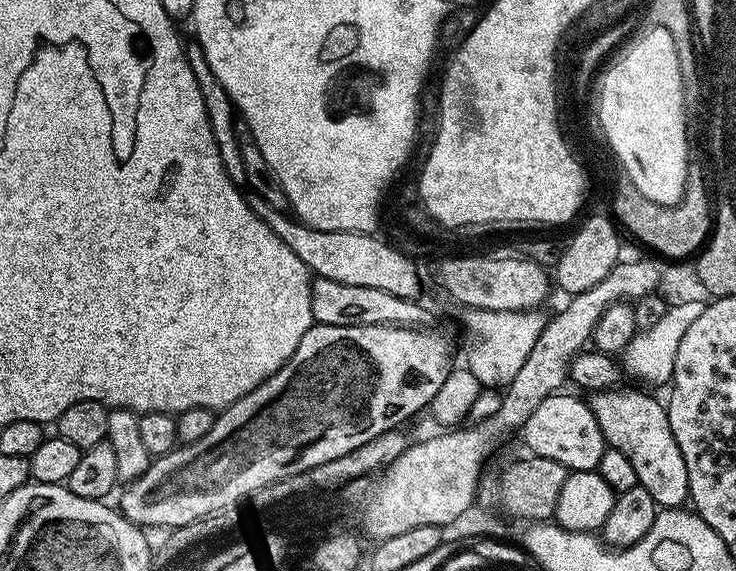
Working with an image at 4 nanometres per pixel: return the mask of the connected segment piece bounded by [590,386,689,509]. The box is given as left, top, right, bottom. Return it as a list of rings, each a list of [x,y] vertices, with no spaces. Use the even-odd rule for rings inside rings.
[[[620,387],[605,388],[590,396],[592,413],[602,430],[605,445],[630,458],[637,485],[650,492],[657,506],[661,509],[681,507],[689,499],[686,462],[682,462],[682,450],[678,450],[678,442],[674,442],[667,407],[636,388]]]

